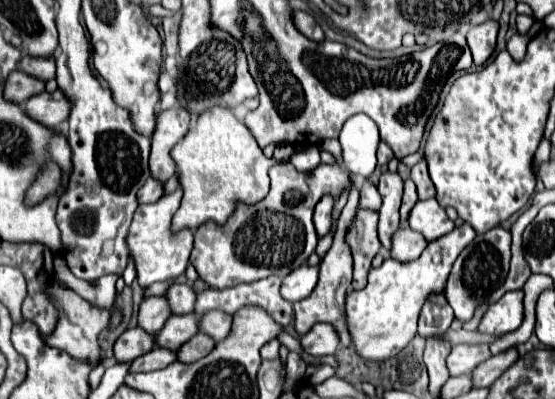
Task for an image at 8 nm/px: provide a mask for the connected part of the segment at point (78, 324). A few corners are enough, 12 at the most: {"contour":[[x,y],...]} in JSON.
{"contour":[[48,287],[60,311],[46,345],[92,367],[112,311],[72,289]]}

